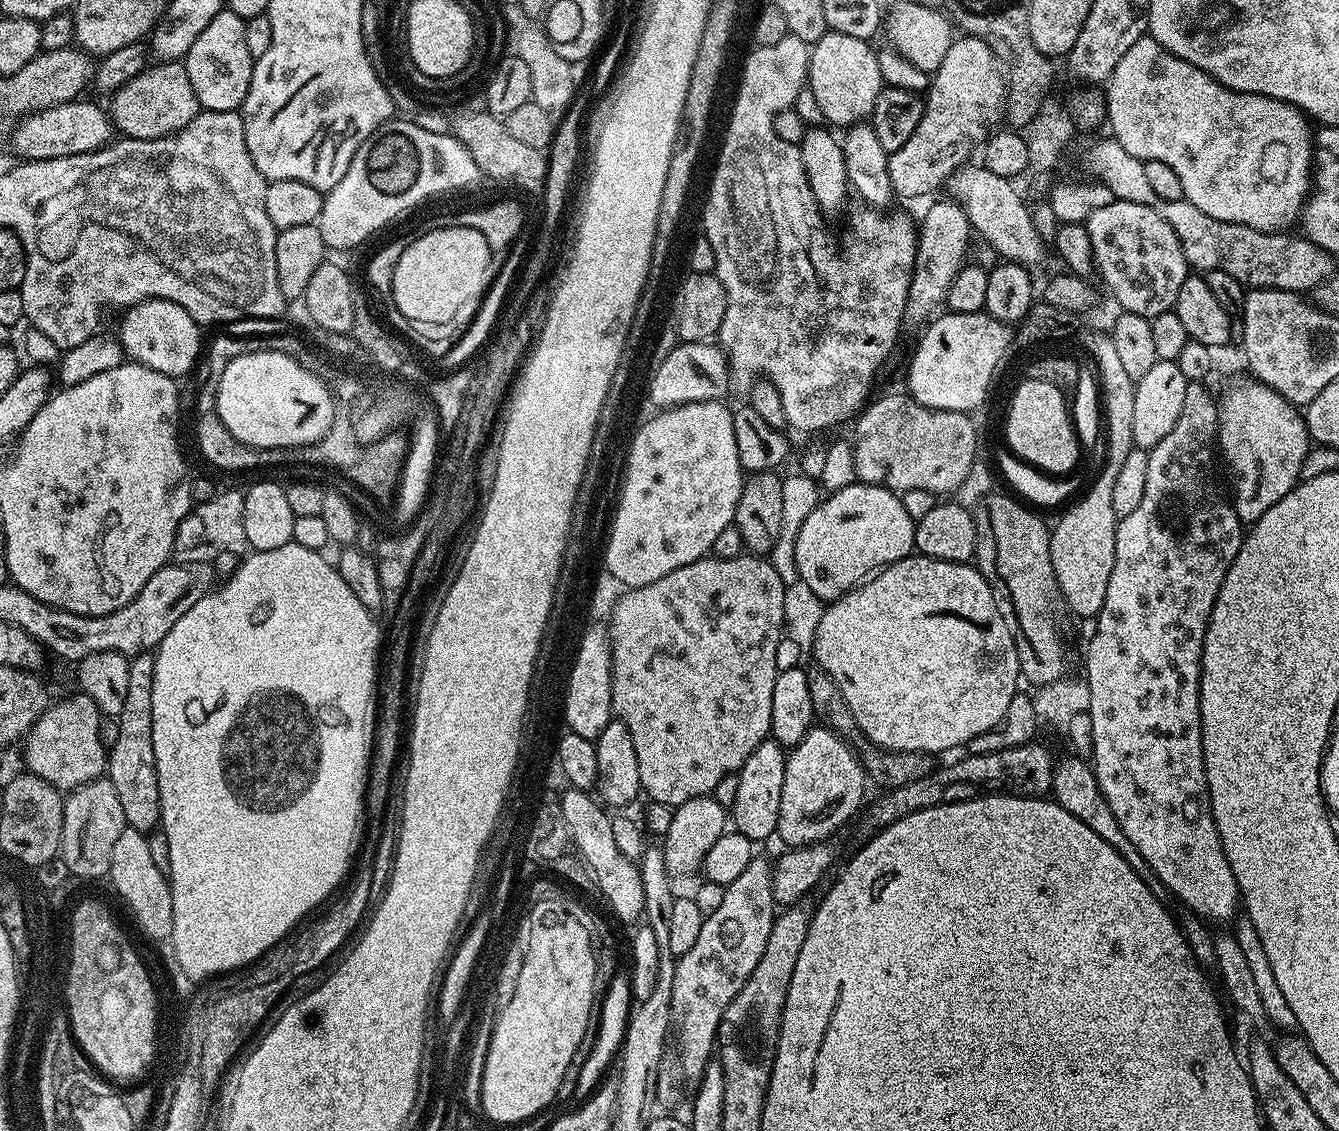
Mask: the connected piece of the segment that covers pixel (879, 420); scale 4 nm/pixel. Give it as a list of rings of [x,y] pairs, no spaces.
[[[900,392],[886,394],[878,399],[875,397],[855,419],[852,445],[857,479],[861,483],[881,485],[897,494],[912,489],[930,490],[937,496],[955,493],[977,459],[976,430],[972,418],[963,412],[924,407],[908,393]]]

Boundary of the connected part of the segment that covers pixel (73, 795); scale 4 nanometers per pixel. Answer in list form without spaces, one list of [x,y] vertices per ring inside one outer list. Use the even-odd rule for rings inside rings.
[[[108,779],[91,780],[71,789],[64,796],[59,859],[66,862],[73,877],[81,876],[84,880],[96,880],[99,876],[107,877],[118,834],[122,834],[124,827],[126,825],[122,805]]]

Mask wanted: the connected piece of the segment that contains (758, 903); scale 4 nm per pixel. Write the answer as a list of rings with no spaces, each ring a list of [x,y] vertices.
[[[753,858],[741,876],[723,889],[720,905],[705,915],[698,942],[694,942],[694,946],[676,961],[672,995],[674,1044],[676,1040],[680,1047],[680,1071],[692,1082],[699,1081],[704,1067],[713,1059],[726,1006],[734,1002],[734,994],[738,994],[746,978],[754,974],[754,966],[758,966],[758,958],[762,958],[762,950],[766,950],[772,924],[778,915],[772,889],[773,875],[771,859]]]

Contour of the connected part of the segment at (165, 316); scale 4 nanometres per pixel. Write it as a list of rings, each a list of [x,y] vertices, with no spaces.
[[[144,300],[141,304],[131,305],[125,312],[128,313],[120,320],[118,339],[129,361],[142,366],[150,366],[150,370],[158,370],[158,374],[166,374],[173,378],[181,378],[180,376],[186,375],[195,366],[196,359],[198,359],[198,364],[202,356],[202,346],[200,350],[202,328],[194,318],[190,318],[190,314],[186,314],[186,310],[182,310],[182,306],[165,300]]]

